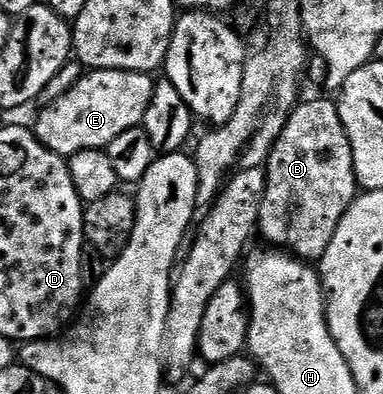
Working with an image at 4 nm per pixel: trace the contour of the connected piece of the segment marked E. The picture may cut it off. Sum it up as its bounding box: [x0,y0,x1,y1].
[36,70,154,157]

